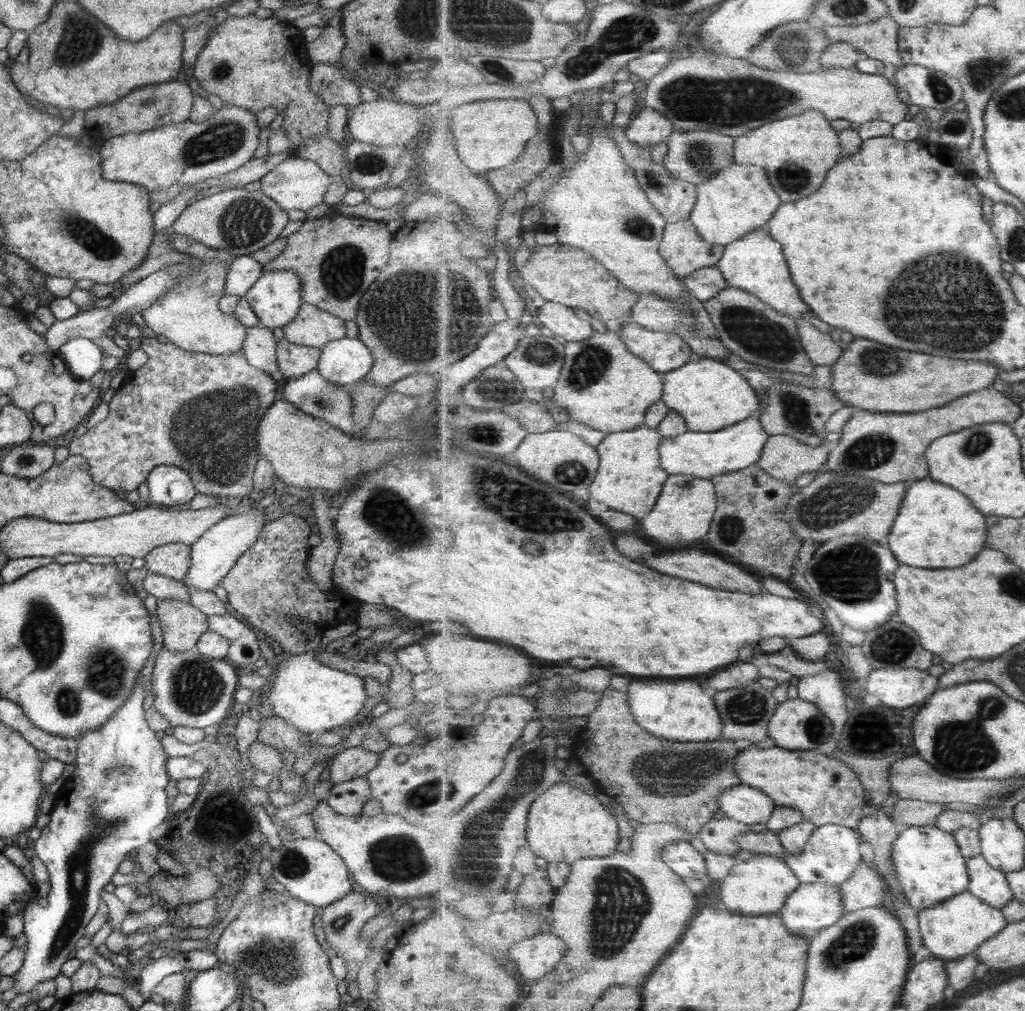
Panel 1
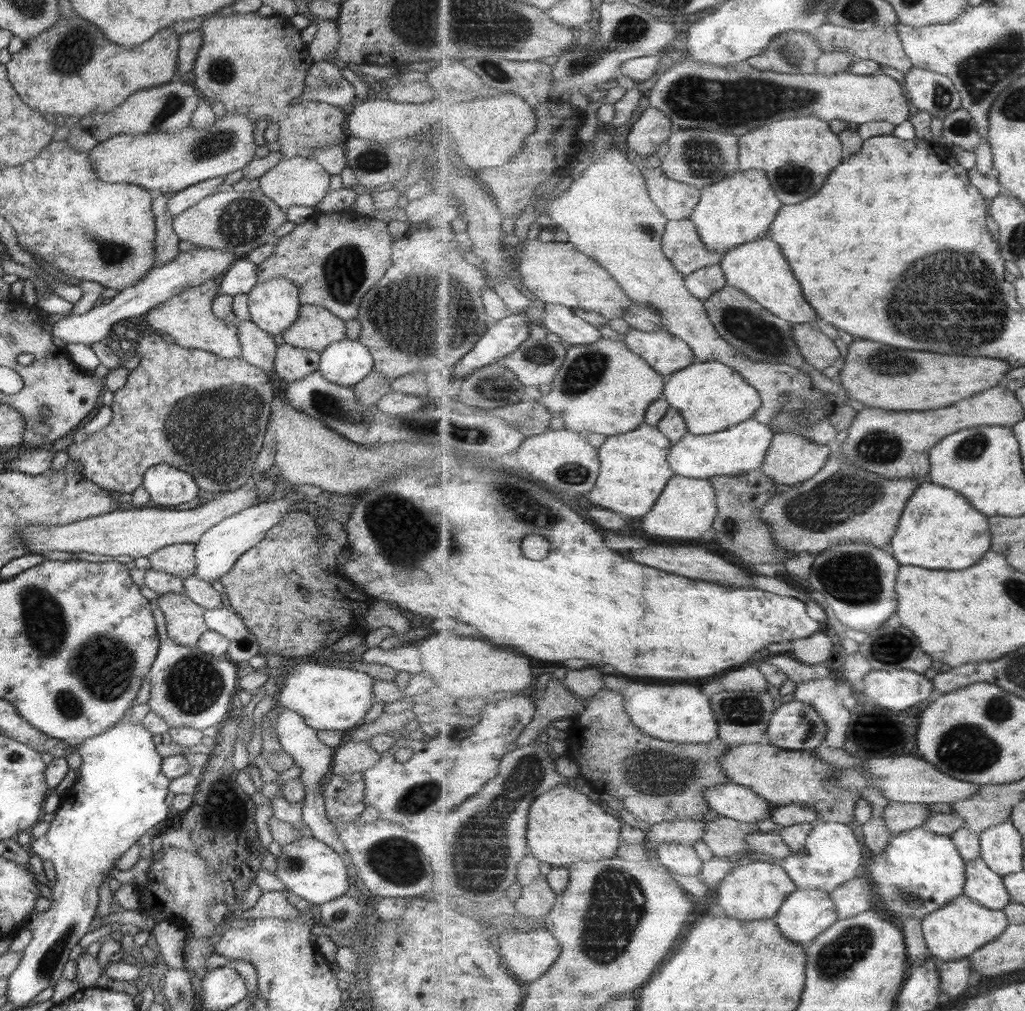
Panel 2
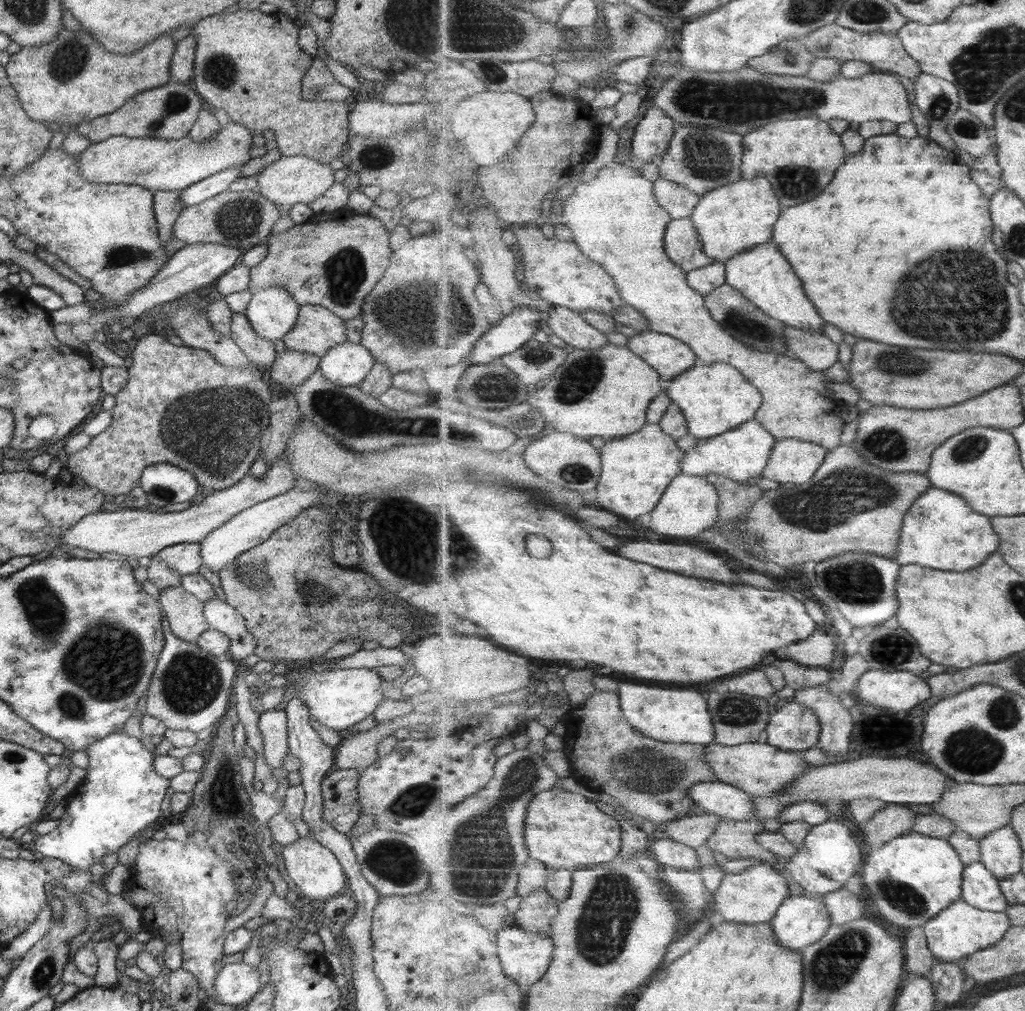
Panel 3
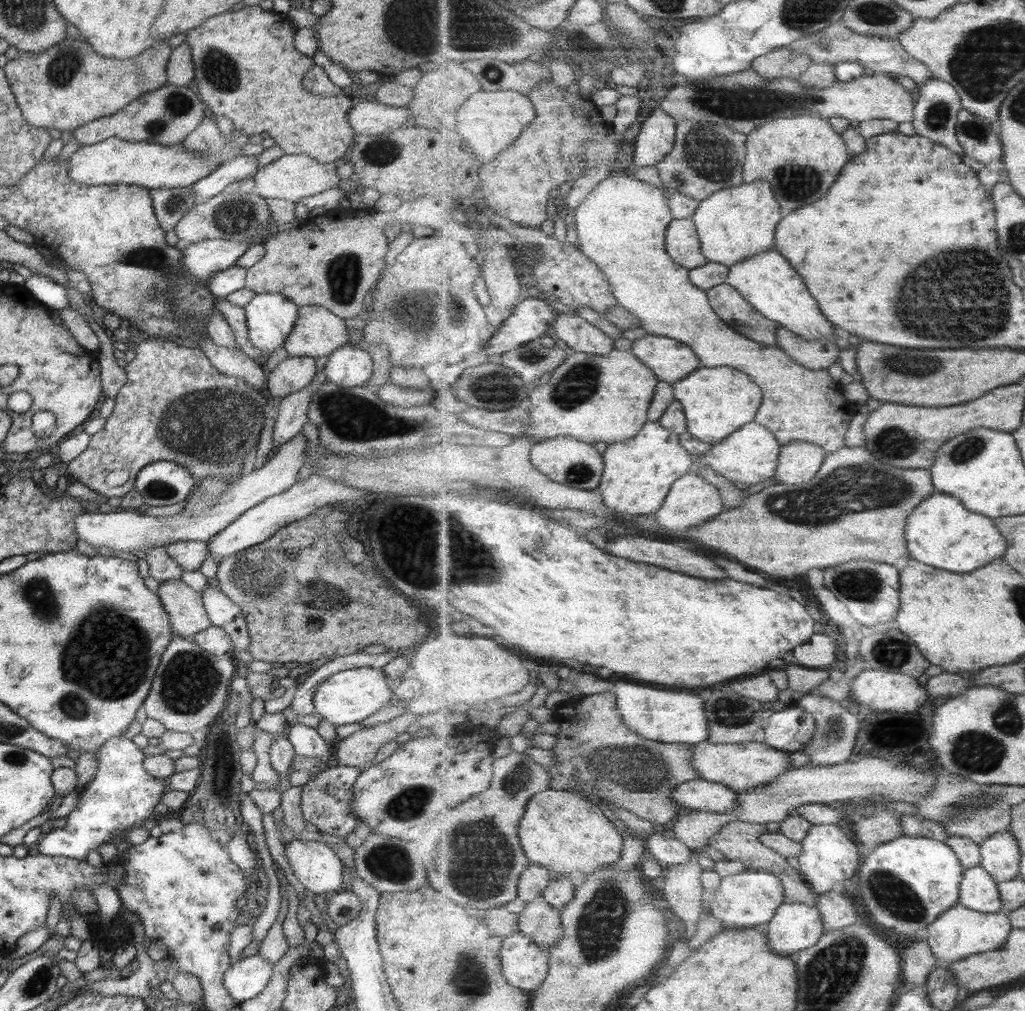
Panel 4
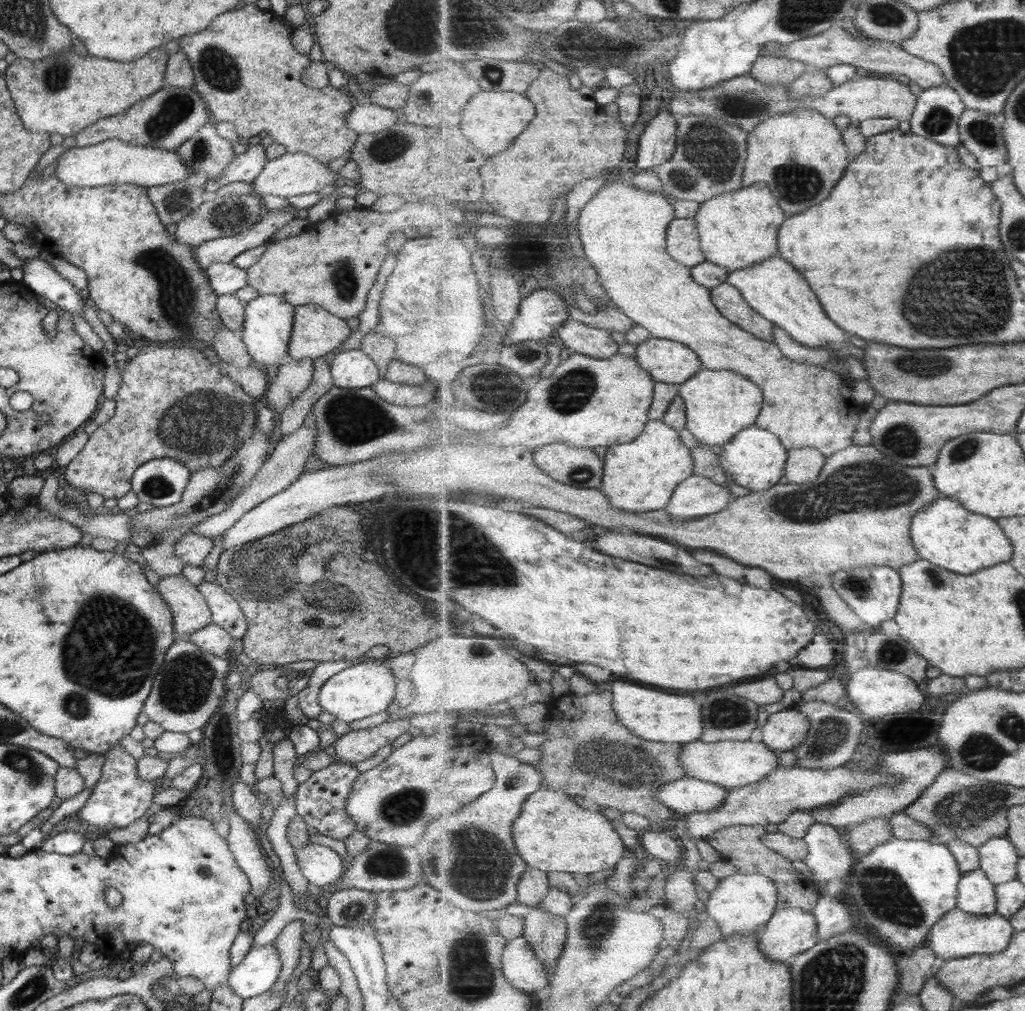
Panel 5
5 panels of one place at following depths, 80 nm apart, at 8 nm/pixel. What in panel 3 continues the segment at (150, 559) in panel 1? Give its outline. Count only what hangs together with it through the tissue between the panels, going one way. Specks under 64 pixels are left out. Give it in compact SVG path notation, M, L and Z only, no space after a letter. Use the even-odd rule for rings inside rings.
M182 543L174 546L167 546L155 558L169 568L177 572L180 577L196 574L201 568L201 556L199 556L199 545L197 543Z

